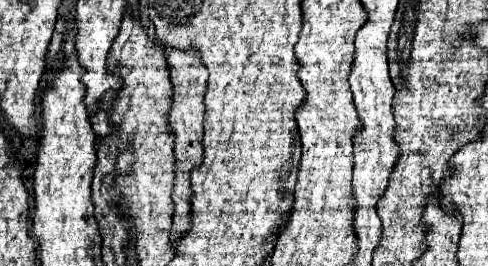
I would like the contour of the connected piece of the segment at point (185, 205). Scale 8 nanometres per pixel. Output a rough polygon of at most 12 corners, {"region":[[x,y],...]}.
{"region":[[167,49],[175,187],[171,239],[189,229],[189,171],[203,159],[207,71]]}

